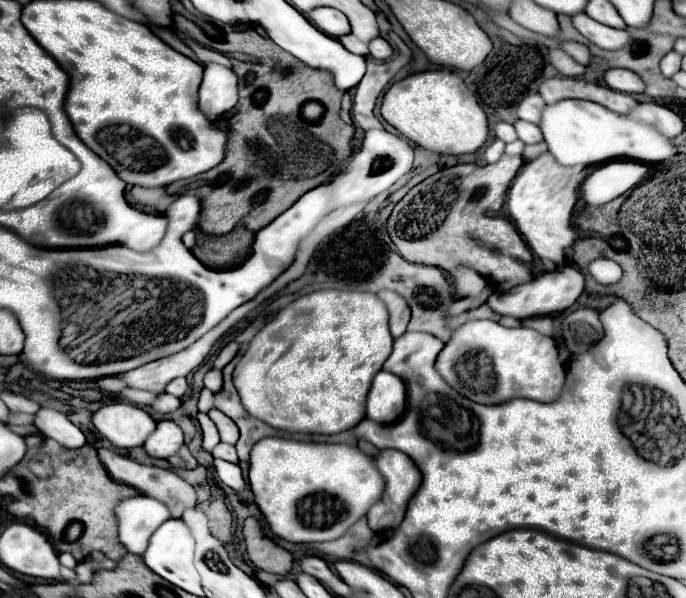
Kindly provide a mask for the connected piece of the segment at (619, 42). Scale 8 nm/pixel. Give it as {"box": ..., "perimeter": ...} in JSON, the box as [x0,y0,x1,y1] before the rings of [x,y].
{"box":[571,13,631,51],"perimeter":[[[585,13],[573,15],[571,21],[573,21],[573,27],[575,27],[583,37],[587,37],[591,43],[595,43],[595,45],[601,47],[601,49],[615,51],[615,49],[623,47],[623,45],[631,39],[631,37],[627,37],[627,31],[601,25],[601,23],[597,23],[597,21],[593,21],[591,17],[587,17]]]}

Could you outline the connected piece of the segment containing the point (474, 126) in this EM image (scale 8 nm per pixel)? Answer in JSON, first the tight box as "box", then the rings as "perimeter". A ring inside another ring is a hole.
{"box":[381,69,489,155],"perimeter":[[[449,69],[413,73],[393,83],[381,101],[381,117],[409,141],[443,155],[477,151],[489,135],[487,117],[463,79]]]}

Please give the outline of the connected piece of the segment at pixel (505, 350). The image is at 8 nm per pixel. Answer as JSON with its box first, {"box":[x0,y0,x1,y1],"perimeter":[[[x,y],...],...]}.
{"box":[435,321,565,405],"perimeter":[[[495,321],[461,325],[439,353],[435,367],[453,389],[485,405],[499,405],[515,397],[553,403],[565,383],[565,367],[551,337],[527,327],[507,329]]]}

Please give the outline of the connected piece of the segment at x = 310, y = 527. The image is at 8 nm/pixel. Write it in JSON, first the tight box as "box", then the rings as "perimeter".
{"box":[249,437,383,539],"perimeter":[[[267,437],[251,449],[249,469],[255,503],[281,539],[337,539],[383,493],[383,477],[369,455],[349,445],[301,443]]]}

